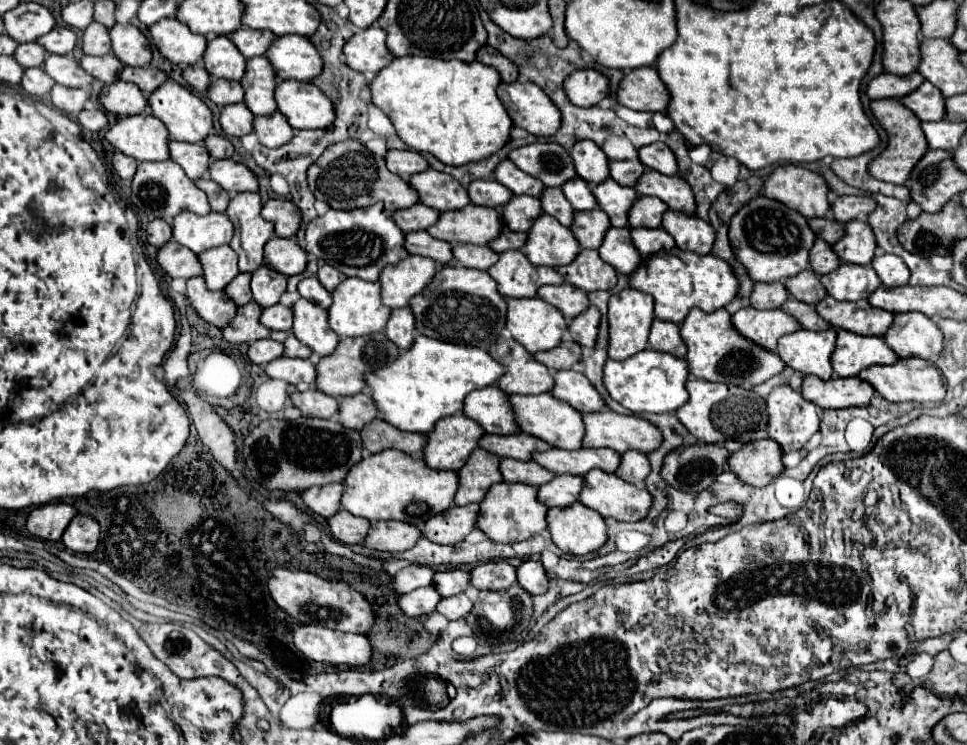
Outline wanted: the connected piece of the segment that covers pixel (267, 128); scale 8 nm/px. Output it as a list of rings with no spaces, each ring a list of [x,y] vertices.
[[[279,111],[267,117],[255,117],[253,127],[255,127],[253,129],[255,135],[259,137],[259,143],[265,147],[285,145],[295,135],[295,129],[289,125],[287,117],[283,117],[283,113]]]

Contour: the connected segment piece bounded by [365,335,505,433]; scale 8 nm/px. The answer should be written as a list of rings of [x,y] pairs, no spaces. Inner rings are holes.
[[[419,335],[413,347],[401,353],[397,361],[367,373],[365,381],[371,387],[371,397],[377,403],[381,419],[403,431],[431,433],[439,419],[463,411],[463,401],[471,391],[499,383],[503,373],[505,367],[485,349],[443,343]]]

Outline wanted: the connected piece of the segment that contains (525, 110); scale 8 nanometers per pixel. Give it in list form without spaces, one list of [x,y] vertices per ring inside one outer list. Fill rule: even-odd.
[[[501,83],[497,95],[505,105],[513,125],[537,137],[549,137],[561,125],[561,113],[549,95],[535,83]]]

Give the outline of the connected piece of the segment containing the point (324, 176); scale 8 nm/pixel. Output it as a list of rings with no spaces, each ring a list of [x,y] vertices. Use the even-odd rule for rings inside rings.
[[[355,139],[329,145],[319,161],[311,165],[307,177],[313,195],[329,203],[333,209],[365,209],[377,201],[383,201],[385,209],[395,213],[397,209],[419,203],[419,193],[409,185],[409,181],[391,173],[385,165],[385,157],[373,155],[361,141]]]

